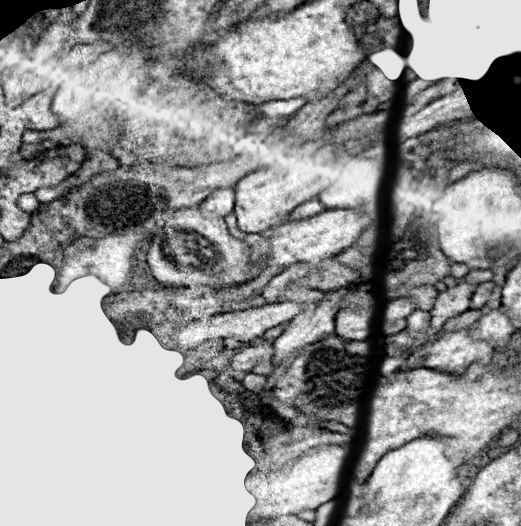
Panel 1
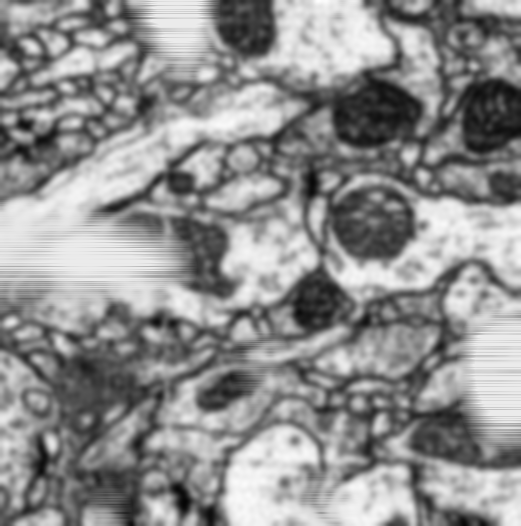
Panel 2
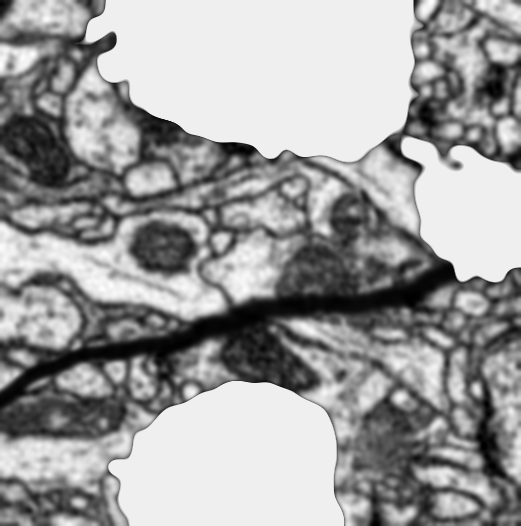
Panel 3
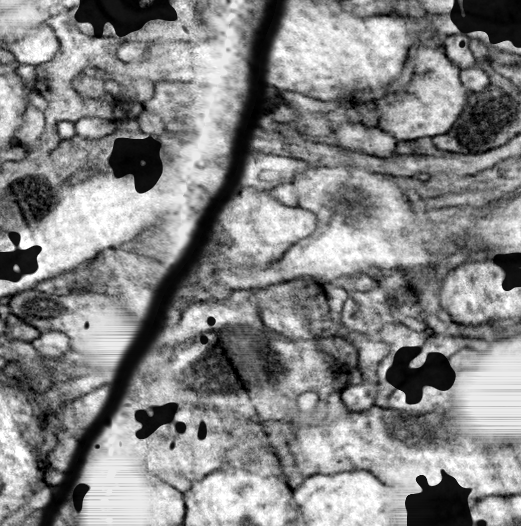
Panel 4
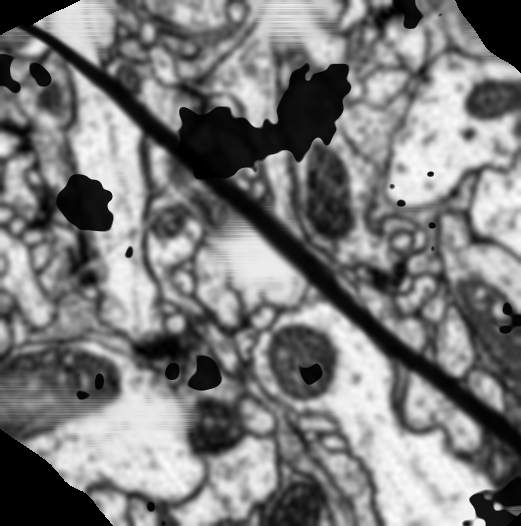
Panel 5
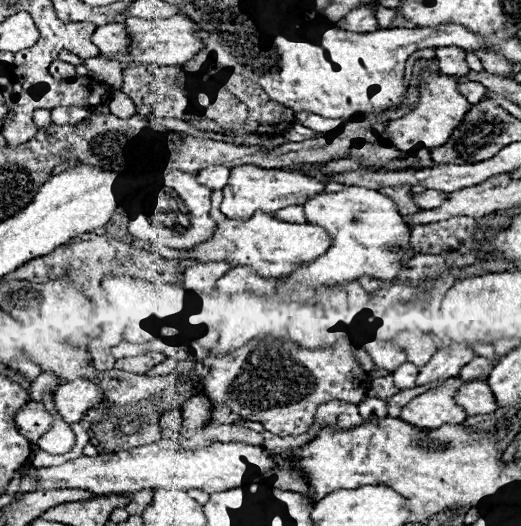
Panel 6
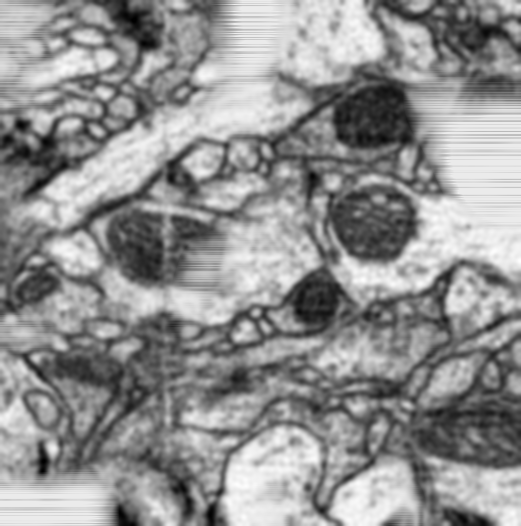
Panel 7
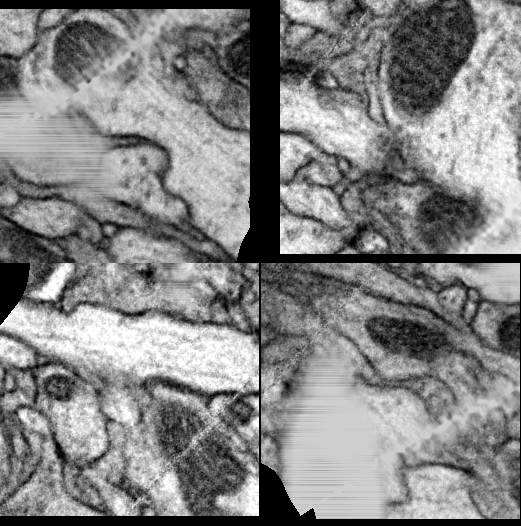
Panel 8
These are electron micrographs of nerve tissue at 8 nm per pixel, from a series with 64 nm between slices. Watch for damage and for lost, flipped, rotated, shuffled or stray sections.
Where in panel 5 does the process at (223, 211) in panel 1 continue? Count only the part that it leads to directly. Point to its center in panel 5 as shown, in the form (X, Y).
(184, 280)

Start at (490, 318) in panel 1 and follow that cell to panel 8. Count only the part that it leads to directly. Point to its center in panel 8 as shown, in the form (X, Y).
(87, 258)

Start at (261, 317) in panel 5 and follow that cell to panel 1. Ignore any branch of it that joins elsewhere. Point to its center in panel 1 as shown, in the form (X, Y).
(307, 210)

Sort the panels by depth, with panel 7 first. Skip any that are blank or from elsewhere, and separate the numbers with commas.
7, 2, 8, 5, 3, 4, 6, 1

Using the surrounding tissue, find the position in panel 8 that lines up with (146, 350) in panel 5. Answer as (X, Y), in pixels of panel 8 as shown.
(383, 145)

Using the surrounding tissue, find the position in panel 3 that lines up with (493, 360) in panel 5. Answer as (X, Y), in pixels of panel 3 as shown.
(41, 395)

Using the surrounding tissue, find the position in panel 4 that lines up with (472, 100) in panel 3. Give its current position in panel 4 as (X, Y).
(68, 97)

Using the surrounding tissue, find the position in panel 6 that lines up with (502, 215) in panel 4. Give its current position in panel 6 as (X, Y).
(496, 226)

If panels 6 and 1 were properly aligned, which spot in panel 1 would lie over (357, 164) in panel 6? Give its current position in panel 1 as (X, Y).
(333, 134)

